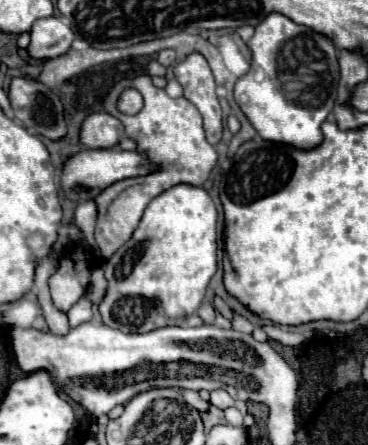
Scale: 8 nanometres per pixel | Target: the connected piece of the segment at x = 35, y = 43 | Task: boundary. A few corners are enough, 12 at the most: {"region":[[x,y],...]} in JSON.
{"region":[[62,18],[34,22],[32,58],[48,60],[70,50],[74,32]]}

